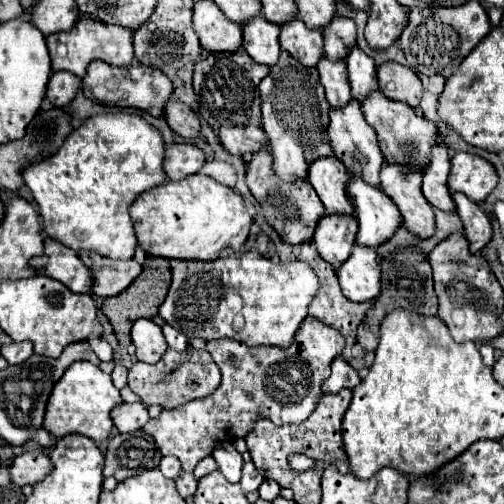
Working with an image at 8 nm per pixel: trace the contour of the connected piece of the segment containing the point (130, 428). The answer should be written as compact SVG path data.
M118 404L112 410L112 420L122 434L128 434L140 430L150 420L150 416L144 404Z

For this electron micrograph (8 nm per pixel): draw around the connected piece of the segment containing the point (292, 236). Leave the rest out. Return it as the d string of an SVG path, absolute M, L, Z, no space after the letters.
M264 146L252 154L252 160L248 162L246 184L248 184L250 192L254 194L254 198L260 202L268 224L282 236L284 242L300 244L302 240L312 240L314 228L316 228L320 216L326 214L326 210L322 208L322 202L318 200L318 194L314 192L314 188L310 186L308 180L296 178L292 182L284 182L276 176L276 172L272 168L272 154L270 154L268 146Z

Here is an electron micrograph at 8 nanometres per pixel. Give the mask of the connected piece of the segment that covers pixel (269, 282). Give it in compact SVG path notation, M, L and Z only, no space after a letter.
M248 250L240 254L226 254L216 260L170 260L172 284L166 300L160 306L160 316L182 332L186 338L202 338L202 340L220 340L232 338L240 340L248 346L290 346L294 342L300 324L308 316L308 306L314 300L320 280L308 262L272 262L264 258L258 250Z

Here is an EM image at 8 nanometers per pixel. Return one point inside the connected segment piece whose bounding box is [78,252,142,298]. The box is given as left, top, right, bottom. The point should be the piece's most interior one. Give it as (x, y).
(110, 277)

